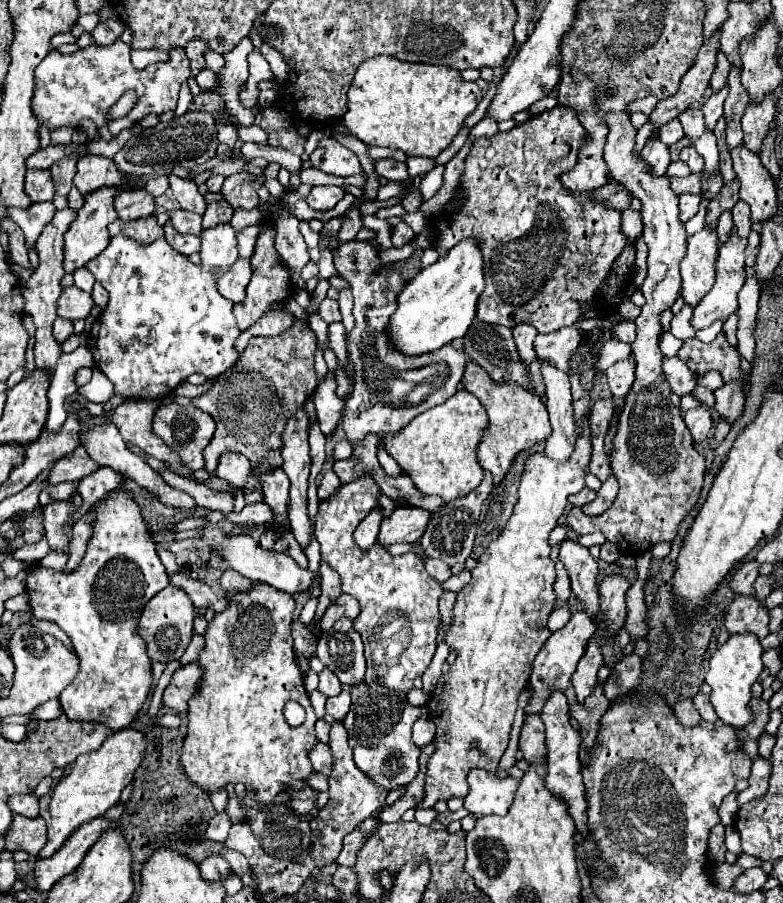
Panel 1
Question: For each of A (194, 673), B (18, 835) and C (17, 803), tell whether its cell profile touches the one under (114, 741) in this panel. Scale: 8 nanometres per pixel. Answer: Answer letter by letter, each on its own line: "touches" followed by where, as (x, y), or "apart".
A: apart
B: touches (47, 834)
C: touches (40, 807)

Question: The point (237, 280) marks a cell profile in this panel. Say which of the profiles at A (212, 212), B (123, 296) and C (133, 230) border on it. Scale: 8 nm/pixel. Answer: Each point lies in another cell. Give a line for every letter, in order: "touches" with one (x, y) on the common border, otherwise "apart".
A: apart
B: touches (217, 286)
C: apart

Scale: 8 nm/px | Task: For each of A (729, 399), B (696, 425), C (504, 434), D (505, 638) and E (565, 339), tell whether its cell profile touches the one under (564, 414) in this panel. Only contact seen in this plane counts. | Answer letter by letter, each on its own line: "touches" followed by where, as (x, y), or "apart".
A: apart
B: apart
C: touches (548, 419)
D: touches (571, 454)
E: touches (554, 366)

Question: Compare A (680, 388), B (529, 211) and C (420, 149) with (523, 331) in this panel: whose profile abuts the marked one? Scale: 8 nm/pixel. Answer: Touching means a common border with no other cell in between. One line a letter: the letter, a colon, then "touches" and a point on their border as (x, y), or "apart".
A: apart
B: touches (527, 323)
C: apart

